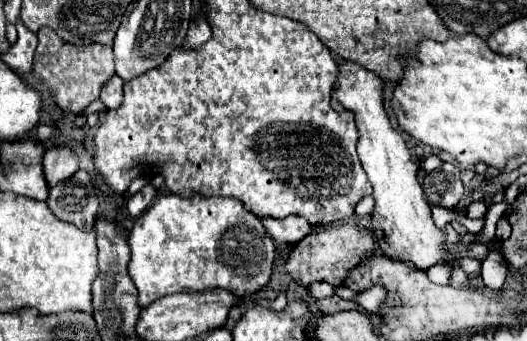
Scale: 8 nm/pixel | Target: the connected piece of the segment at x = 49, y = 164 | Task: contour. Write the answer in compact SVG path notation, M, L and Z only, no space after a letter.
M51 147L45 153L43 159L43 167L45 167L45 177L49 187L57 185L63 179L69 179L77 169L79 169L79 159L77 155L67 149L67 147Z

